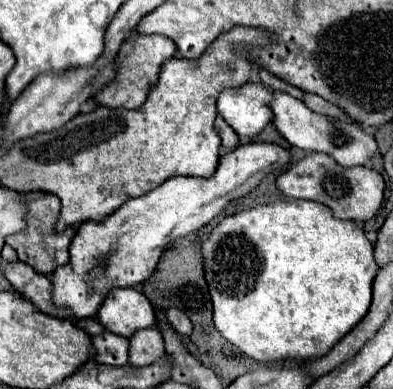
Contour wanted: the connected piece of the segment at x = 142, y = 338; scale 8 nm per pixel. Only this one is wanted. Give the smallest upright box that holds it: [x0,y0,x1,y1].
[129,328,165,366]

